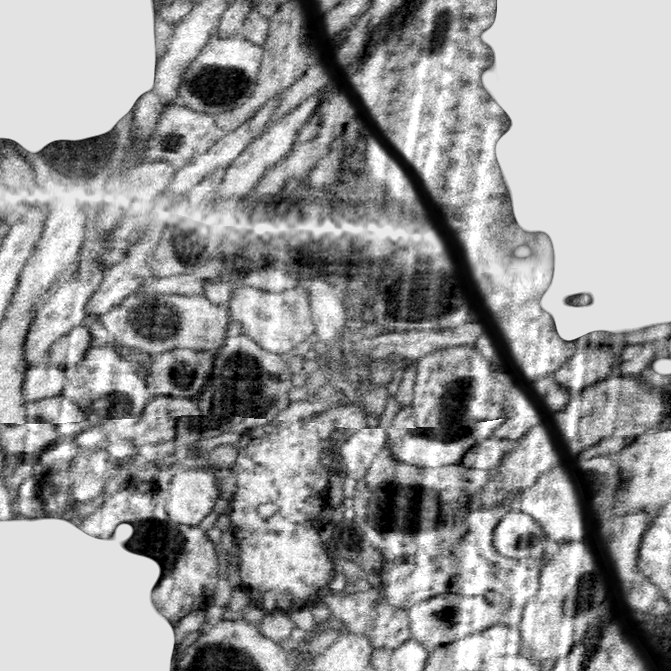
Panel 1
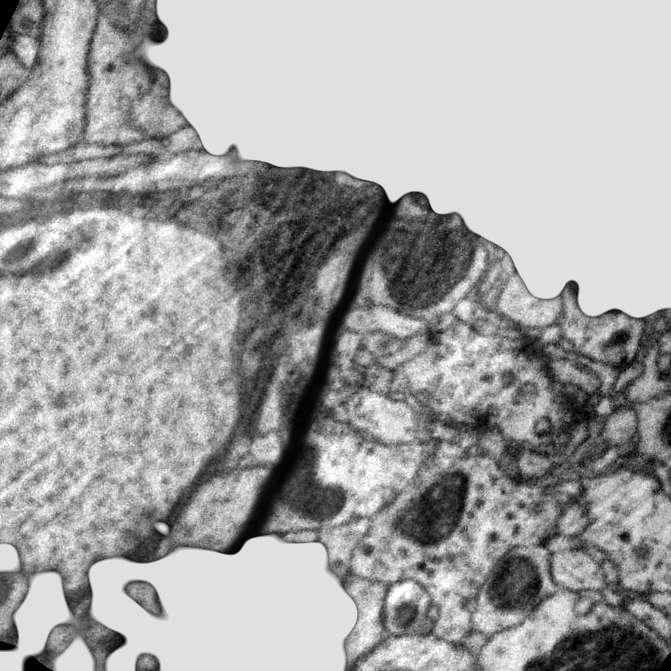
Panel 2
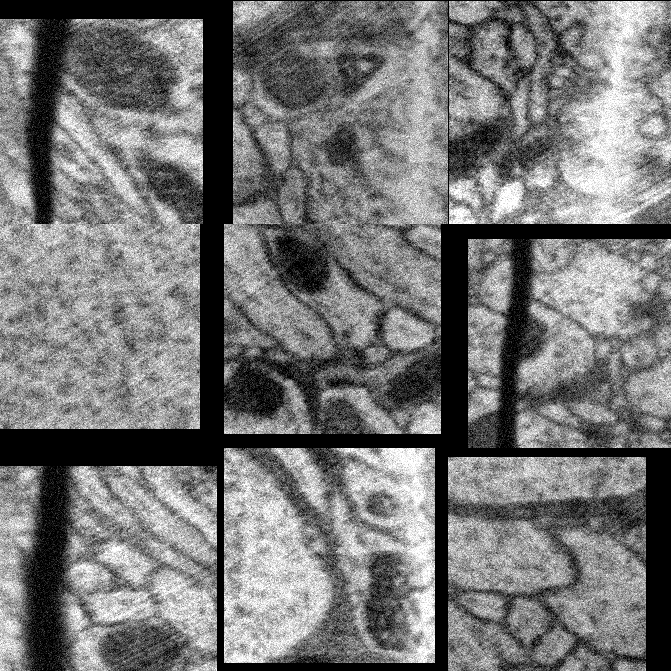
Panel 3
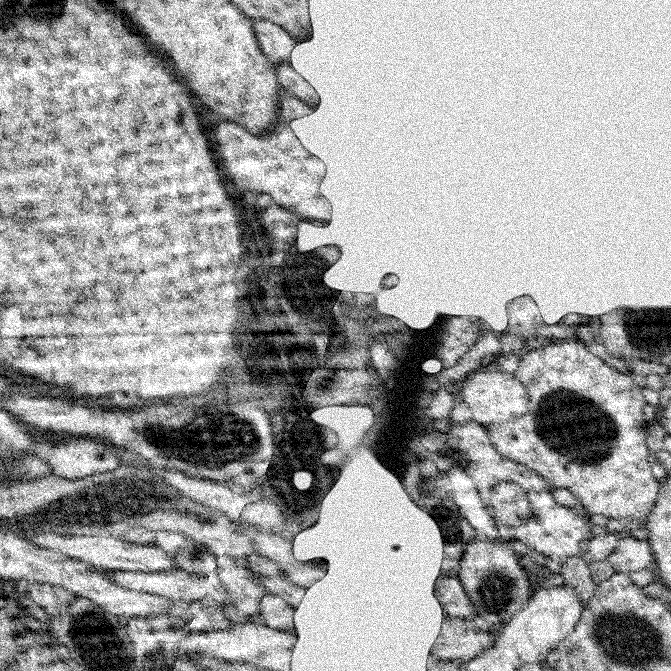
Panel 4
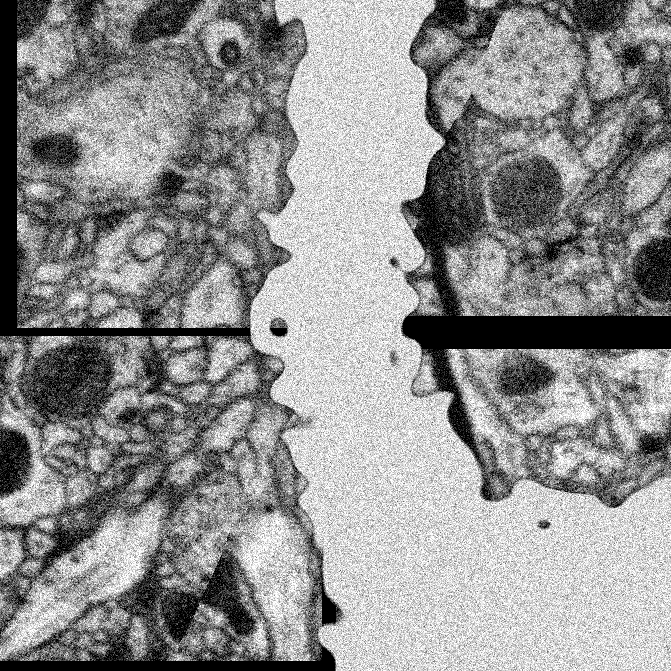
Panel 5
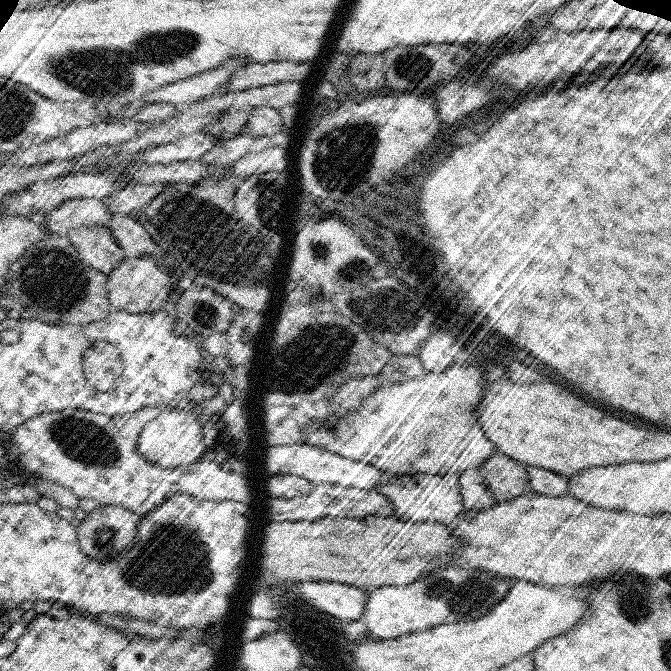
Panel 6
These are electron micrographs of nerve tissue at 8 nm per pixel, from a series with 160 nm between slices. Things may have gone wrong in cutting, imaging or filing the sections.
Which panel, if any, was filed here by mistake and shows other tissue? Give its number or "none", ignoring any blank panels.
5

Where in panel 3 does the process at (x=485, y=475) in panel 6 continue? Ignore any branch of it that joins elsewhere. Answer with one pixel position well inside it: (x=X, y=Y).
(x=528, y=619)

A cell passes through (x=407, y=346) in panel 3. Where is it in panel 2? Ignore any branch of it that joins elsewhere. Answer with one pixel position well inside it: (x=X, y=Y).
(x=409, y=602)

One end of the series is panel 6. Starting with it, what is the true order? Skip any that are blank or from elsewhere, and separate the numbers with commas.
6, 3, 4, 1, 2

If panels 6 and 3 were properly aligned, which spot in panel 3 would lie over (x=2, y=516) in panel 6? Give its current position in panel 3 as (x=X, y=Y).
(x=559, y=434)

